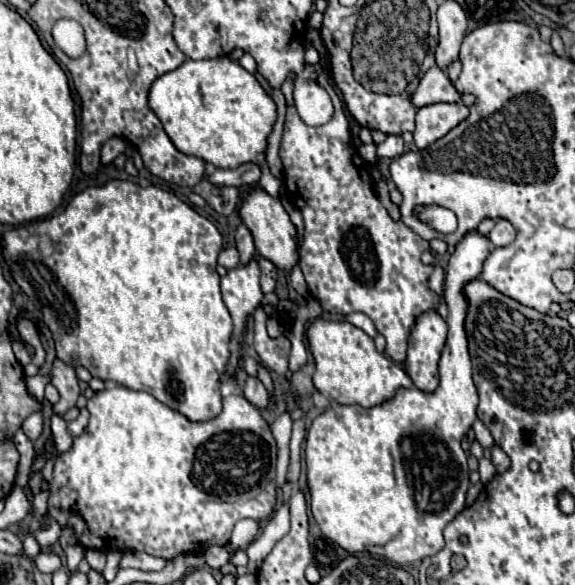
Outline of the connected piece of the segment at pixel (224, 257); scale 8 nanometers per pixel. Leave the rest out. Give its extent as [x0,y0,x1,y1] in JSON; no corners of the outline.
[219,248,239,268]

